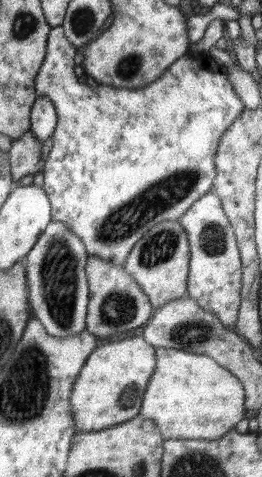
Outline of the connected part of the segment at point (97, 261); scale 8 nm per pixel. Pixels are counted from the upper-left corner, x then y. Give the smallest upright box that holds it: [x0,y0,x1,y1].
[86,256,155,338]

